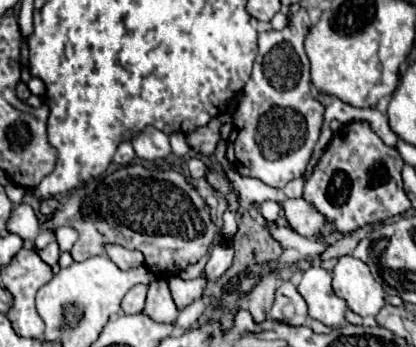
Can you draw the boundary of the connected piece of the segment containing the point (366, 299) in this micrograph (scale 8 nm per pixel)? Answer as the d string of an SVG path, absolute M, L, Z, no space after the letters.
M352 255L338 259L332 273L332 287L334 293L362 317L378 315L378 311L384 307L384 289L372 277L368 265Z

